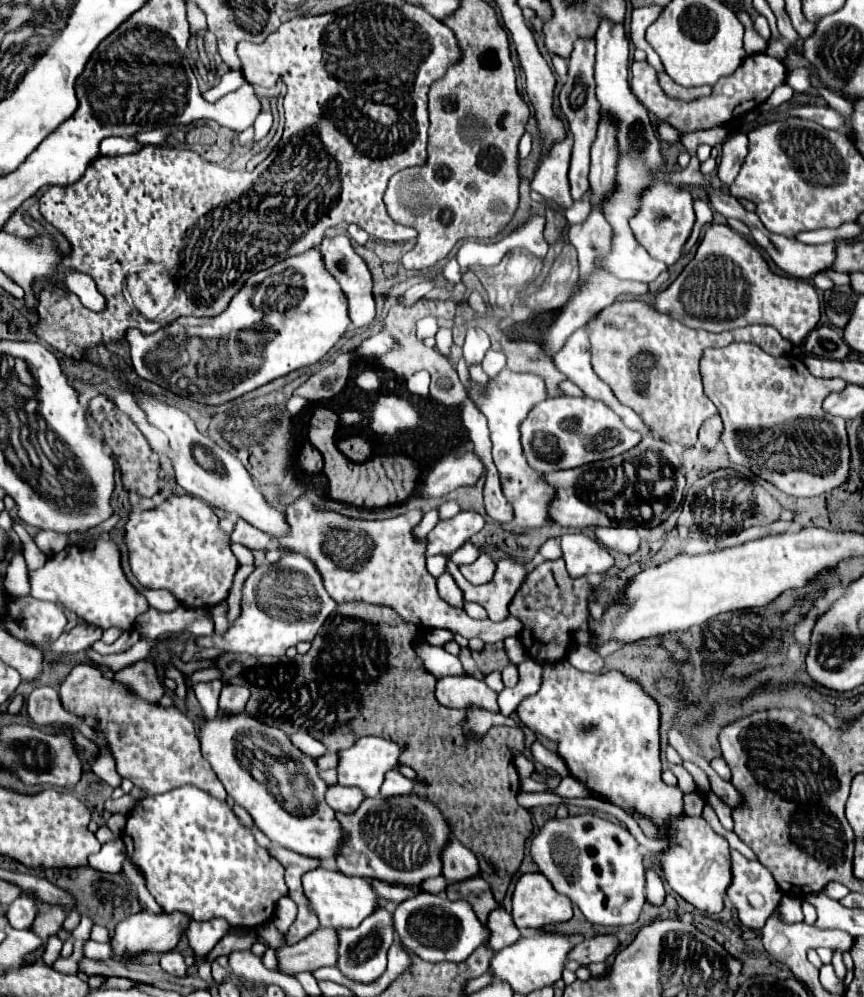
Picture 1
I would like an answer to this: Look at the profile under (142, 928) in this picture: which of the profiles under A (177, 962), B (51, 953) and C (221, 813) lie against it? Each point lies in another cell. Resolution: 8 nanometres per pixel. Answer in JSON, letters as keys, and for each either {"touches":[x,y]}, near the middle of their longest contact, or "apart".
{"A":{"touches":[166,952]},"B":"apart","C":{"touches":[178,911]}}

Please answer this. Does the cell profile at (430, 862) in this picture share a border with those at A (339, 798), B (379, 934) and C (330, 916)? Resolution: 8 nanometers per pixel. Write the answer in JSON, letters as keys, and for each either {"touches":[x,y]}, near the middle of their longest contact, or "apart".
{"A":{"touches":[354,810]},"B":"apart","C":{"touches":[346,874]}}

